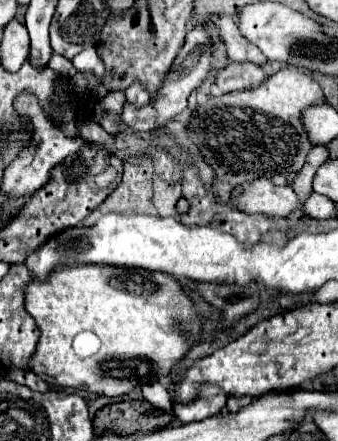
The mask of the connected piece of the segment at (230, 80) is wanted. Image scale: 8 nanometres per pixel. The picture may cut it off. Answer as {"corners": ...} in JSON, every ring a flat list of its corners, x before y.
{"corners":[[229,62,223,70,217,72,215,84,221,92,233,92,233,90,245,90,255,88,265,80,265,72,257,64,249,62]]}

